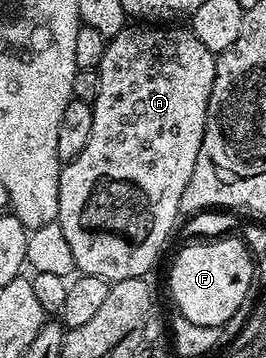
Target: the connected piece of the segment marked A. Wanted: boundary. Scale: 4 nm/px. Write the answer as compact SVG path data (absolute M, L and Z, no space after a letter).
M134 22L120 30L120 34L109 37L104 58L97 69L100 78L99 92L96 94L92 114L92 135L84 150L76 154L76 158L65 161L61 165L60 190L58 191L58 219L56 223L64 230L64 238L68 238L68 246L72 249L74 267L81 275L104 278L111 282L124 278L145 277L146 271L158 260L174 223L180 220L180 194L184 194L184 186L188 186L188 178L192 178L192 169L196 167L196 154L200 154L200 142L204 142L204 126L208 118L208 98L212 94L212 82L216 78L216 56L196 38L189 27L182 28L150 28L149 23Z

